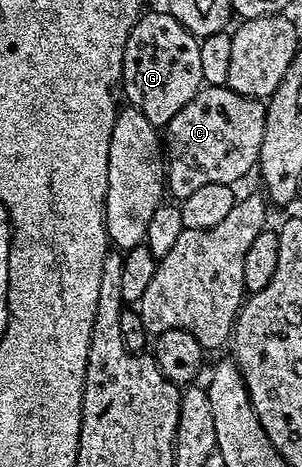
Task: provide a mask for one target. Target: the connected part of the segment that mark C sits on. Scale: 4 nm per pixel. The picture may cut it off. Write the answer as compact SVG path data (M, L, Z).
M204 86L165 127L167 191L182 201L208 183L236 184L258 164L266 106L226 86Z

